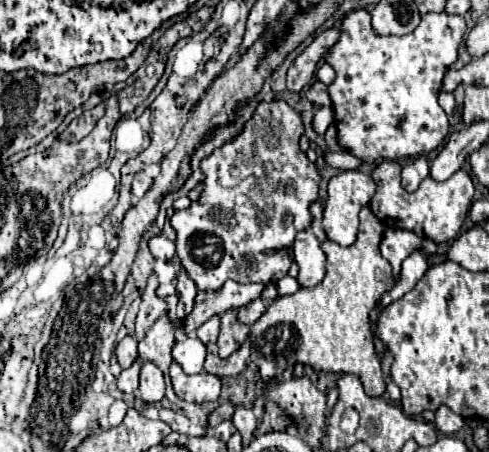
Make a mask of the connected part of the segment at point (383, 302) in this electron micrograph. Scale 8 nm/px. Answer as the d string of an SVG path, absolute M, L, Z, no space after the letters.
M413 250L413 252L407 256L407 260L403 262L399 282L397 282L385 296L381 296L381 300L379 300L377 306L387 306L387 304L399 300L403 294L407 294L407 292L415 286L415 282L425 274L427 268L429 268L429 266L427 266L427 262L425 262L423 252L421 252L421 250Z

